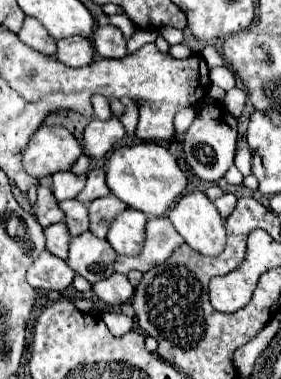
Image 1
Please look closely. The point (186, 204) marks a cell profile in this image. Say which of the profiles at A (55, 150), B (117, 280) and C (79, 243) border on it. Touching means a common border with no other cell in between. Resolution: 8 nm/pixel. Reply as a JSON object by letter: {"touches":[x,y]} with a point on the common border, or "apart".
{"A":"apart","B":"apart","C":"apart"}

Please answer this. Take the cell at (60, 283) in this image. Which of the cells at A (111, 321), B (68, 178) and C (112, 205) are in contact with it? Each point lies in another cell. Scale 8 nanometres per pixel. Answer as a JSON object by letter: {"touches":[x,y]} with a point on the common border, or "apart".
{"A":"apart","B":"apart","C":"apart"}

